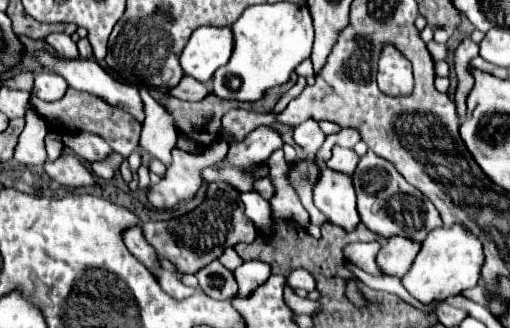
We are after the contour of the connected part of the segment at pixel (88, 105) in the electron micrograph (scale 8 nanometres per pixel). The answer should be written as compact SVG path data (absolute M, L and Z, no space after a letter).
M73 87L67 89L65 97L61 97L59 101L41 101L37 97L31 97L31 105L33 109L45 119L53 119L57 117L61 121L61 127L59 127L59 135L65 135L65 133L77 133L77 131L89 131L89 133L95 133L99 137L103 137L111 149L115 153L119 153L123 159L127 159L133 151L139 149L139 133L141 133L141 123L135 121L131 115L127 115L127 111L119 109L119 107L113 107L109 105L107 101L91 95L91 93L85 93L85 91L77 91Z

